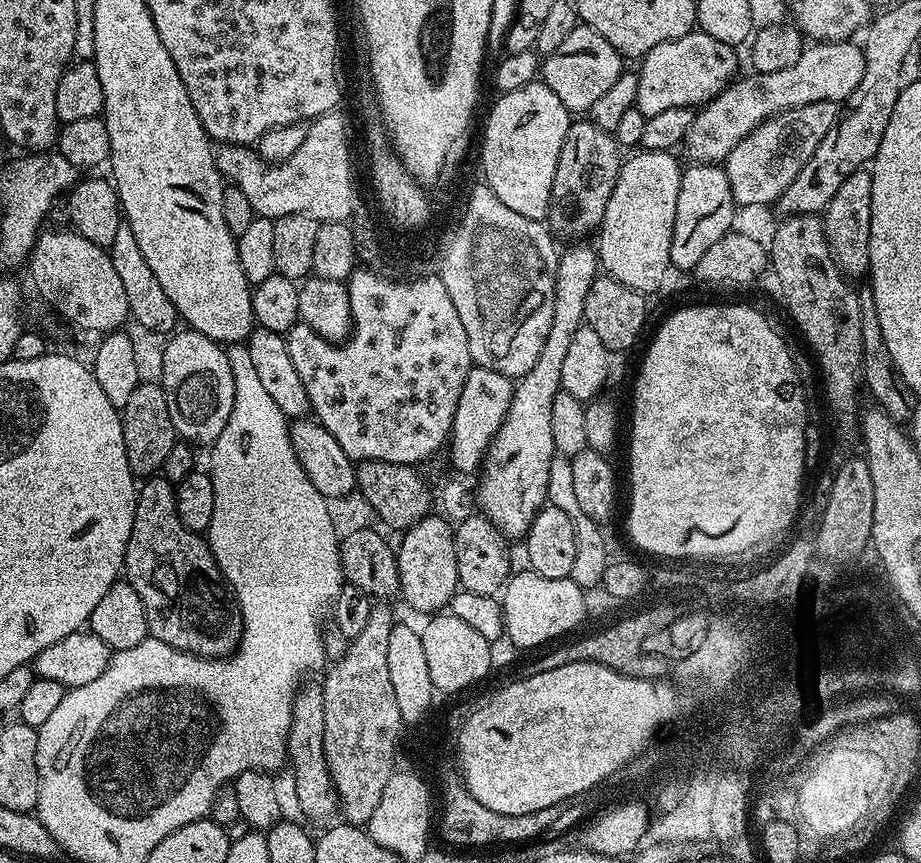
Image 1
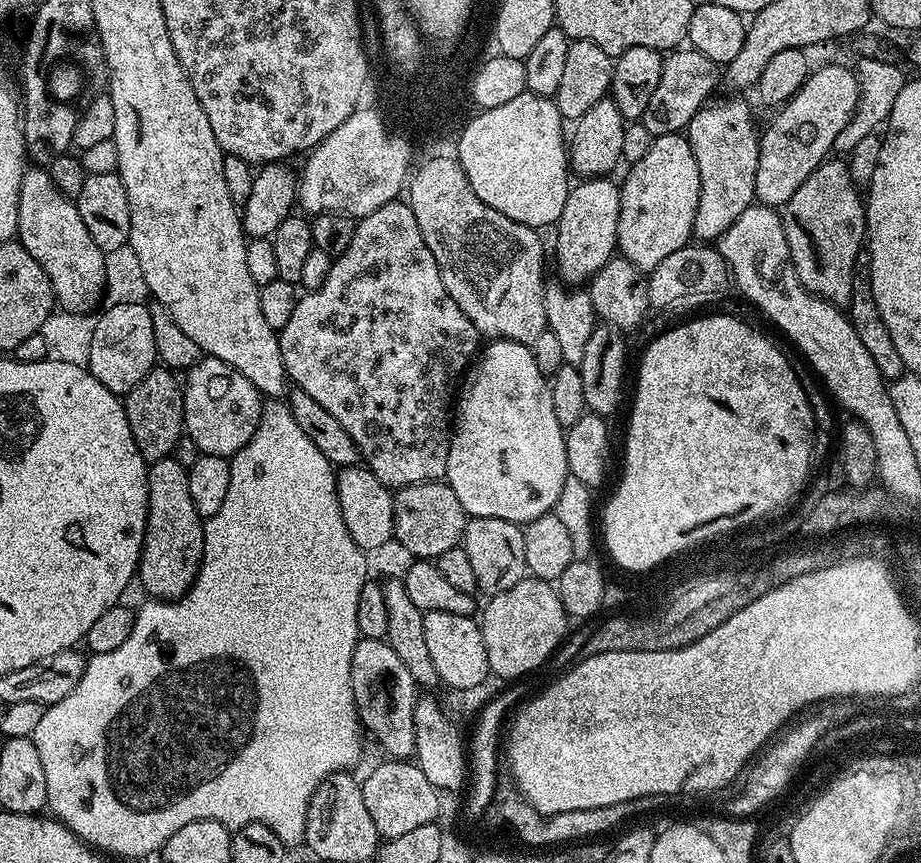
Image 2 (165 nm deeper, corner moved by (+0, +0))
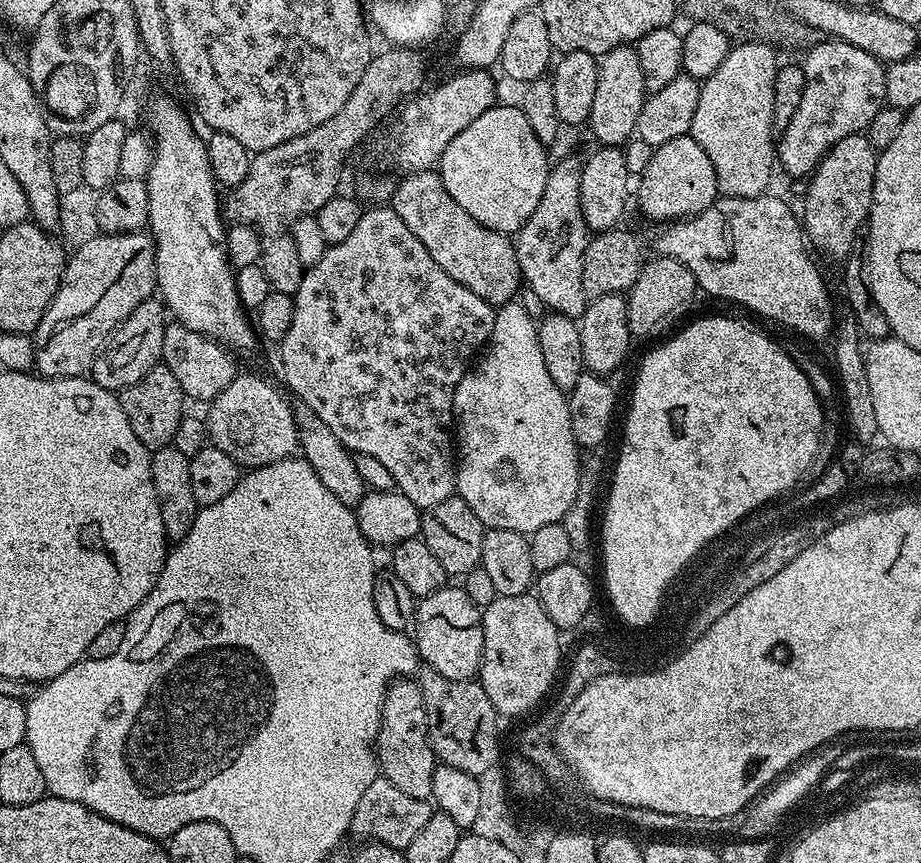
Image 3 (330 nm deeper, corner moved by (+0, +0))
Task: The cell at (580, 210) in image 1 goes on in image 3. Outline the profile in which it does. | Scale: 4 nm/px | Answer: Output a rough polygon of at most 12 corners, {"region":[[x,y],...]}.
{"region":[[635,47],[596,61],[587,131],[600,146],[636,135],[646,82]]}

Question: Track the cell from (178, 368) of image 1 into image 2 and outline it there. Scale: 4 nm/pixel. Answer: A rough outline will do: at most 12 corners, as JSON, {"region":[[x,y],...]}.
{"region":[[204,356],[183,377],[184,431],[235,456],[265,401],[250,378]]}

